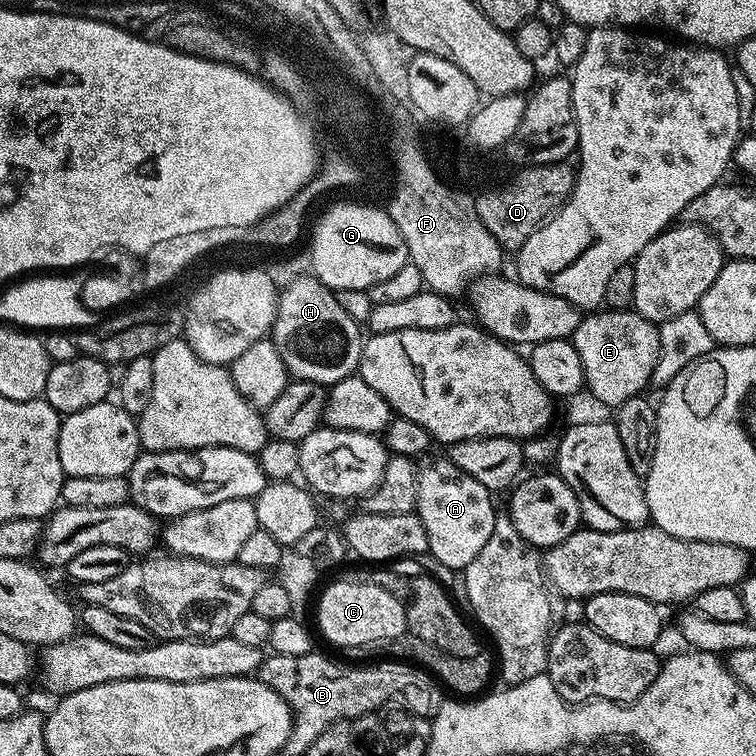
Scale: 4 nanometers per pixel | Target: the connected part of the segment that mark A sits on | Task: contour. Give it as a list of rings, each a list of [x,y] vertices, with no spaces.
[[[447,458],[432,460],[429,464],[419,465],[416,472],[416,504],[414,514],[420,519],[424,533],[428,539],[428,552],[444,568],[463,570],[474,558],[481,554],[482,546],[486,546],[486,538],[495,529],[498,512],[492,509],[493,493],[489,492],[482,482],[470,478],[470,474],[462,472]]]

